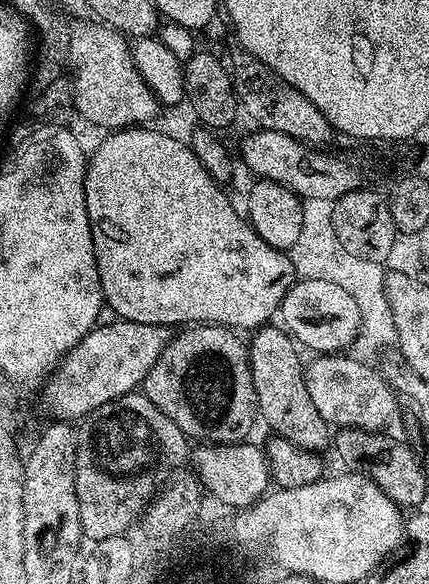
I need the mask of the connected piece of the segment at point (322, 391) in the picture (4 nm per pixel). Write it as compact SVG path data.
M317 355L312 359L313 362L305 365L307 391L311 391L311 400L315 402L315 408L330 426L343 429L366 429L376 433L388 430L390 428L388 425L396 423L398 394L374 366L359 363L350 355Z

